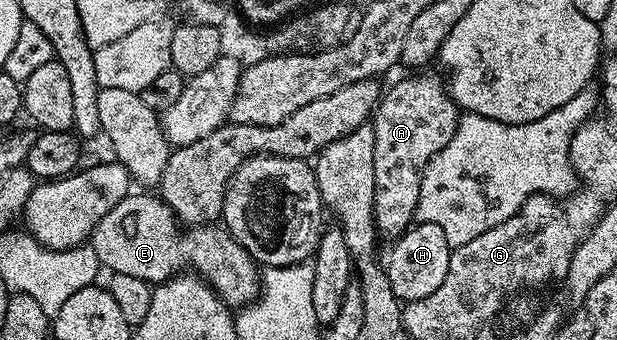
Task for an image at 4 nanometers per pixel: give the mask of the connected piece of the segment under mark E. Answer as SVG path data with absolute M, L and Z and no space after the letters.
M129 194L123 200L114 201L108 208L111 209L96 222L89 240L89 247L95 251L100 265L108 273L130 274L133 278L141 278L152 286L158 286L190 270L200 280L204 280L232 310L242 310L258 297L261 291L260 265L252 260L251 255L235 241L226 227L191 226L184 230L171 209L155 194L152 196Z

